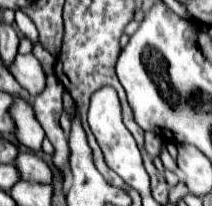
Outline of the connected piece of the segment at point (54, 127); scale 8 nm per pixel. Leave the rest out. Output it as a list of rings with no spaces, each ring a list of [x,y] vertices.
[[[49,74],[45,90],[33,100],[33,110],[35,110],[35,116],[37,116],[39,124],[43,126],[45,134],[47,134],[49,142],[55,148],[53,166],[61,172],[61,176],[65,180],[67,174],[69,174],[69,168],[67,168],[69,146],[67,146],[67,136],[59,126],[59,116],[63,112],[63,102],[61,102],[63,92],[65,92],[63,84],[55,78],[55,74]]]

